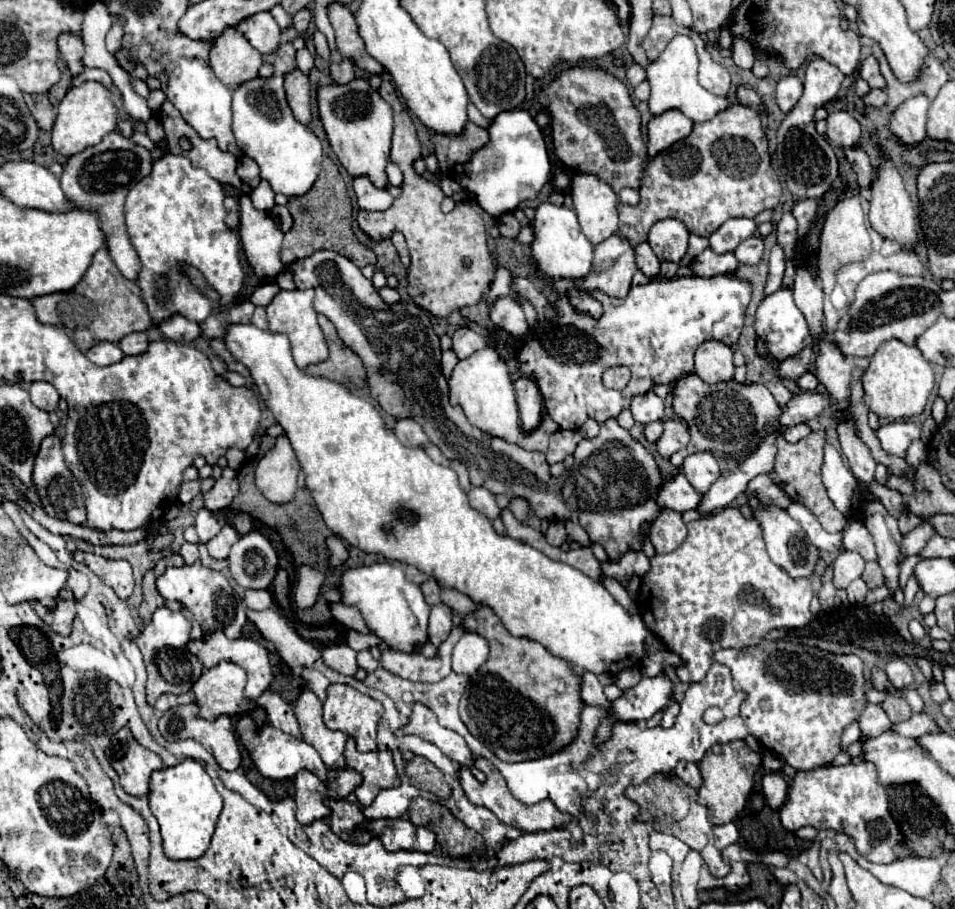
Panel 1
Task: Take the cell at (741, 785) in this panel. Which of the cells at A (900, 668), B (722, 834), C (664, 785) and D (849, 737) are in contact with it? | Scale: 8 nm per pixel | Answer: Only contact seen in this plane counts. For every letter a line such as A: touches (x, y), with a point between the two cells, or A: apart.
A: apart
B: touches (725, 823)
C: touches (705, 806)
D: apart

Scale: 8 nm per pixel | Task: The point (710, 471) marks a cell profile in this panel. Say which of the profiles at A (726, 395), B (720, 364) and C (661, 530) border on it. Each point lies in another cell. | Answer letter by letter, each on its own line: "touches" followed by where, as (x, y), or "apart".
A: touches (687, 456)
B: apart
C: apart

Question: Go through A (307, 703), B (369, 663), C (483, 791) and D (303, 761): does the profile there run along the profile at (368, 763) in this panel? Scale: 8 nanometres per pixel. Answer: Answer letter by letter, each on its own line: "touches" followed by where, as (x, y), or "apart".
A: touches (344, 752)
B: apart
C: apart
D: apart

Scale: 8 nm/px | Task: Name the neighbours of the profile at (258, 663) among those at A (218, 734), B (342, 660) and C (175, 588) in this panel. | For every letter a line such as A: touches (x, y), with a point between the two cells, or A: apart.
A: apart
B: apart
C: touches (223, 634)

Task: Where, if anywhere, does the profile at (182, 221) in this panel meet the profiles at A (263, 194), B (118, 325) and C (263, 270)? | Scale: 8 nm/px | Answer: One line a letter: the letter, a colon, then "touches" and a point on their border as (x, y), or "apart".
A: apart
B: touches (145, 303)
C: touches (238, 240)

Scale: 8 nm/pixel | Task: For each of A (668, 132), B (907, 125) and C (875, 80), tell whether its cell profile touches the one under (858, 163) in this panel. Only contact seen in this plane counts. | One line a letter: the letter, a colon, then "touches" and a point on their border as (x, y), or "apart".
A: apart
B: apart
C: apart

